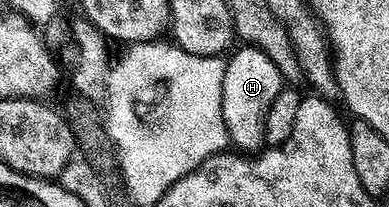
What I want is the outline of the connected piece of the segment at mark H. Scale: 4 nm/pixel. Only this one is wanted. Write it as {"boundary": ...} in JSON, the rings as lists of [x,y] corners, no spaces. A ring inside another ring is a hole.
{"boundary":[[[242,46],[239,49],[239,52],[229,53],[224,70],[224,82],[222,83],[224,126],[230,135],[230,144],[235,149],[254,148],[253,150],[258,150],[264,144],[262,135],[268,106],[272,106],[276,94],[280,94],[280,90],[284,87],[284,78],[276,62],[272,62],[272,58],[261,52],[259,48]]]}

